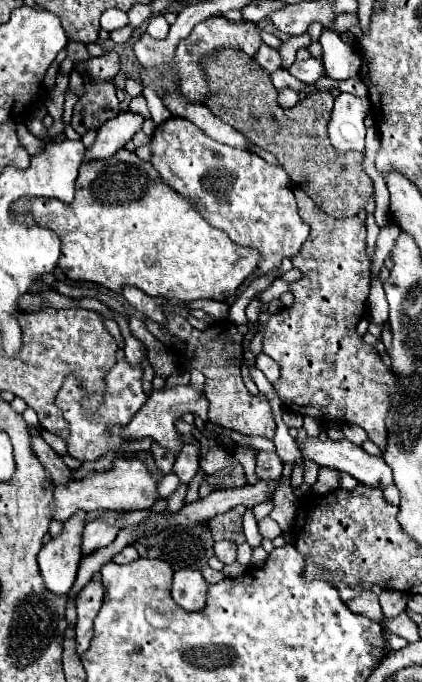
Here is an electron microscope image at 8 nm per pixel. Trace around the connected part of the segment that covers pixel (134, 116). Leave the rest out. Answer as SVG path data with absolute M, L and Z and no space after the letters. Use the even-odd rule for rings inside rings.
M124 111L124 113L116 115L114 119L106 121L98 129L98 137L96 137L94 145L90 149L86 149L84 161L108 159L142 129L142 123L144 123L144 117L140 113L132 113L132 111Z

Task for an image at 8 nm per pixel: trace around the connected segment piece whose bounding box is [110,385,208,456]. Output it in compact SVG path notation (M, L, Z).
M178 385L178 387L170 387L170 389L152 391L152 395L148 397L148 401L130 419L130 423L126 427L110 427L110 433L116 435L116 437L122 437L122 439L144 439L144 437L150 437L150 439L158 441L160 445L164 445L164 447L170 449L178 456L184 446L184 442L177 430L174 429L174 421L182 413L196 413L204 421L208 421L208 403L206 403L206 397L200 395L198 391L194 391L190 385Z

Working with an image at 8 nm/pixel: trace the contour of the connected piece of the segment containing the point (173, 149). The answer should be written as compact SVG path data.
M170 117L154 129L150 153L150 163L162 175L162 183L188 199L212 227L224 231L234 243L258 251L260 277L276 271L282 259L292 259L308 239L310 227L298 215L290 179L282 167L266 163L252 151L222 145L182 117Z

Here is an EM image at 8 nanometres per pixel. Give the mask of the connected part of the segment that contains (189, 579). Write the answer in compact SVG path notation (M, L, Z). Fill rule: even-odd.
M180 569L174 573L172 597L186 611L198 611L204 607L208 595L208 583L196 569Z

